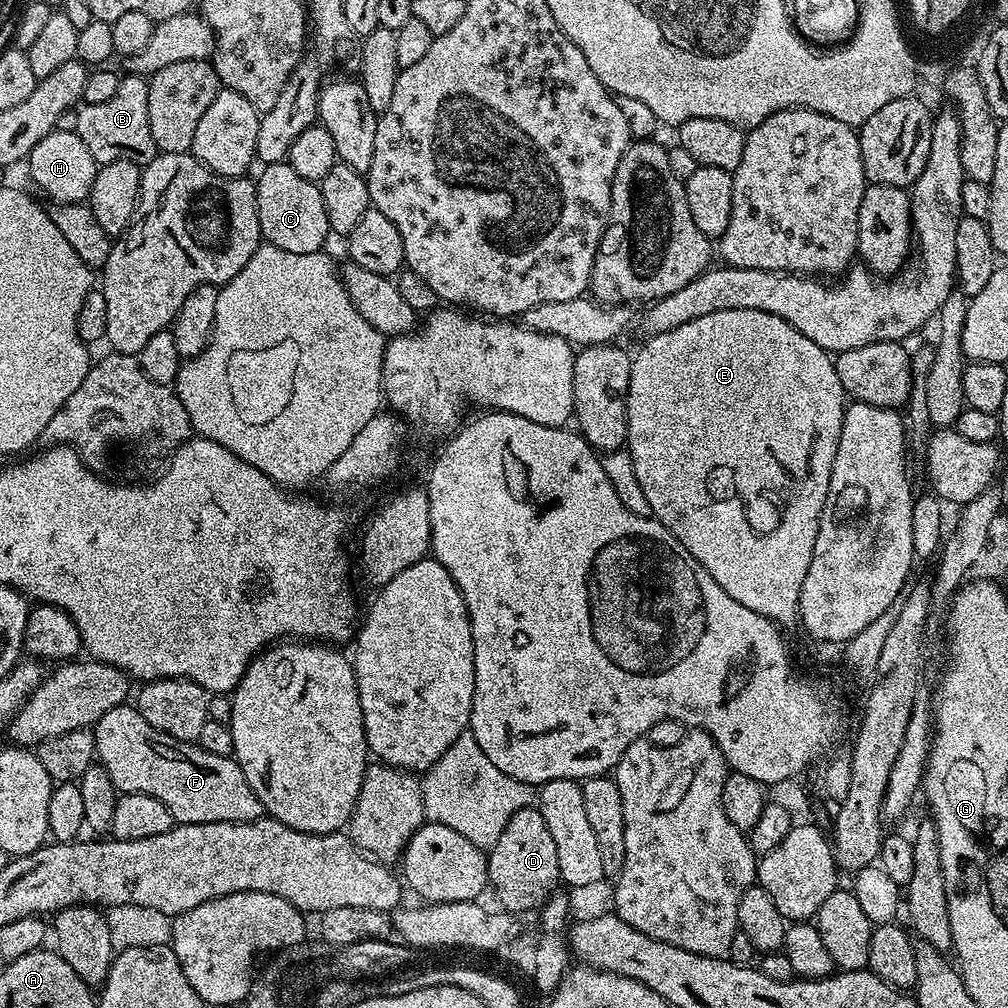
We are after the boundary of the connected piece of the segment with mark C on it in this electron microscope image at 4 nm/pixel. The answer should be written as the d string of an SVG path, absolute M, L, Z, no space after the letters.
M266 164L259 169L260 177L255 177L256 205L258 206L258 222L260 235L267 243L278 246L278 250L290 250L290 254L314 254L325 247L330 229L326 216L326 202L322 202L320 185L315 180L302 178L298 170L287 164Z

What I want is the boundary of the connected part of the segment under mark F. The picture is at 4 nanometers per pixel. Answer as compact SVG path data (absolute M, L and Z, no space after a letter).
M125 702L114 706L114 710L106 710L102 718L94 725L96 737L96 760L110 776L116 791L120 794L150 794L150 798L158 798L166 810L170 810L176 824L205 824L206 822L250 822L259 820L265 815L262 802L258 802L258 794L250 790L250 782L246 782L246 774L242 774L240 765L232 756L210 754L210 750L202 750L199 743L190 740L175 740L170 734L162 734L162 730L154 730L142 714L131 703Z

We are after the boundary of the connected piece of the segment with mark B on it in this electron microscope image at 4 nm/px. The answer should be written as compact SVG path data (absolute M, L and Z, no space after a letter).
M135 74L120 76L118 90L106 102L84 104L78 111L76 132L86 142L86 150L97 165L129 160L138 165L149 164L158 154L154 134L150 134L148 113L148 80Z

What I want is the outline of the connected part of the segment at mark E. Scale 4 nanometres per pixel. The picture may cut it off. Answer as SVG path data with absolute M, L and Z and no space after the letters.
M718 310L718 314L705 314L702 318L694 318L694 322L686 322L686 326L678 326L678 330L666 330L666 334L658 334L654 339L648 338L645 341L645 344L632 356L630 386L628 387L628 443L626 450L630 454L630 458L634 458L634 474L642 486L642 494L646 494L646 502L650 502L652 516L659 524L666 526L666 530L670 530L670 534L674 534L674 538L678 538L678 542L682 542L682 546L686 546L690 558L694 558L694 562L698 562L698 566L702 566L702 570L706 570L706 574L710 574L710 578L714 578L714 582L718 582L718 586L722 586L722 590L726 590L726 594L730 594L730 598L734 598L734 602L742 602L742 606L746 606L746 610L754 610L754 614L762 614L769 618L784 616L790 611L793 613L800 607L802 582L806 582L806 570L810 570L810 558L814 558L814 538L818 538L818 522L822 518L822 506L826 506L826 490L830 490L830 470L834 470L834 454L838 454L838 438L842 434L846 393L842 382L838 382L835 359L824 349L819 348L817 344L810 342L810 338L806 338L806 334L798 334L798 330L794 330L794 326L790 326L786 322L782 322L782 318L778 318L774 314L766 314L762 310L750 310L749 312Z

